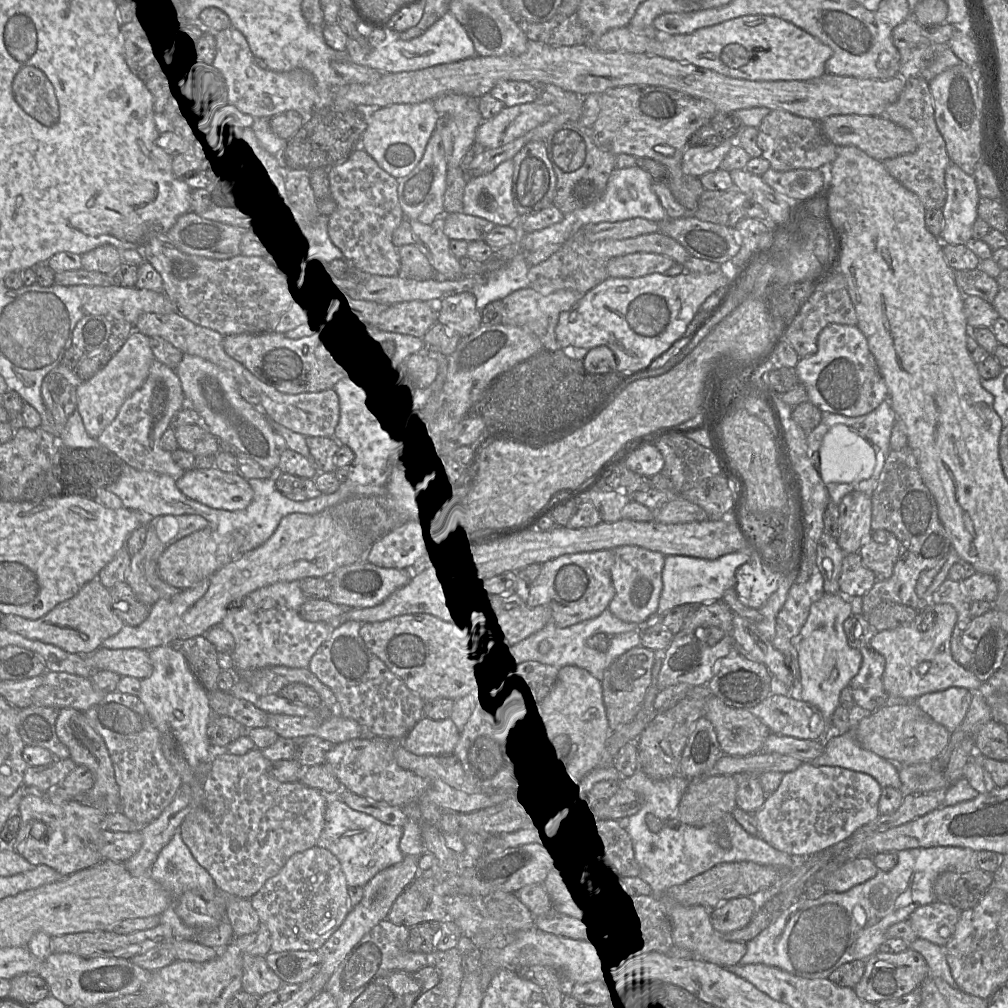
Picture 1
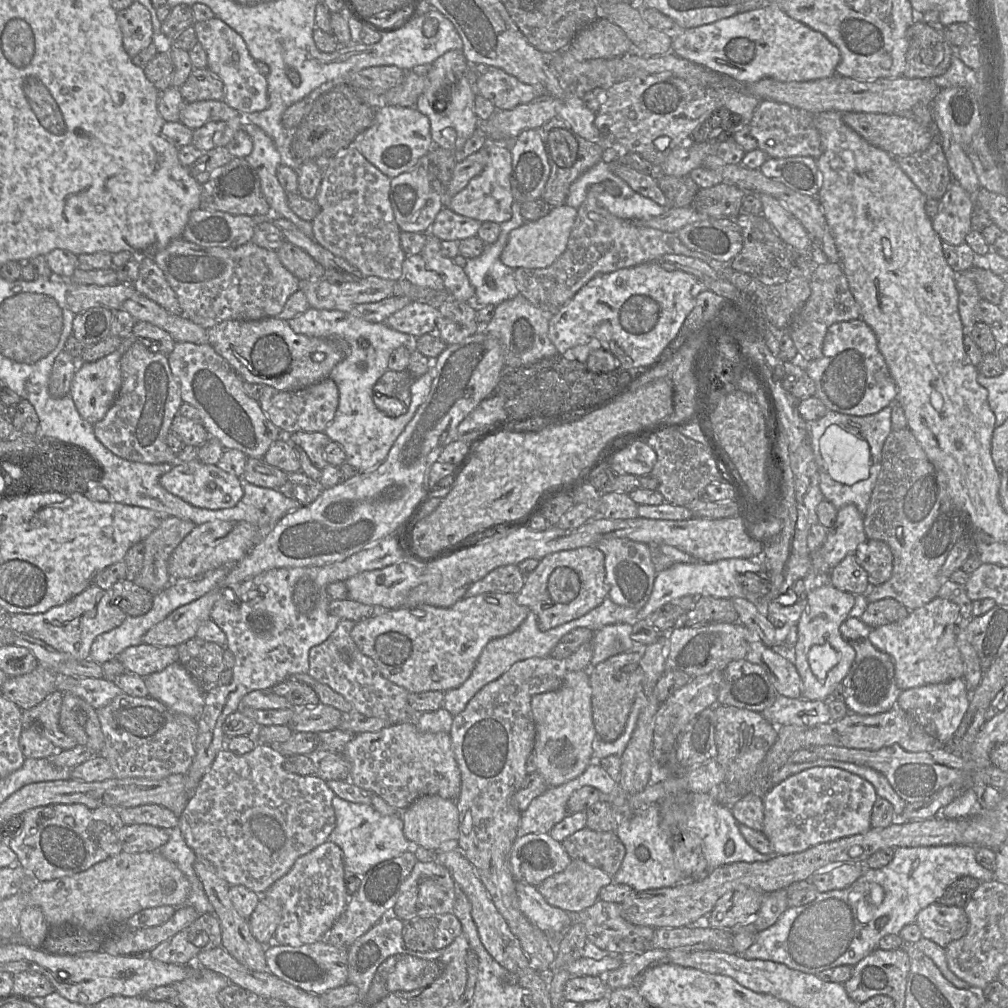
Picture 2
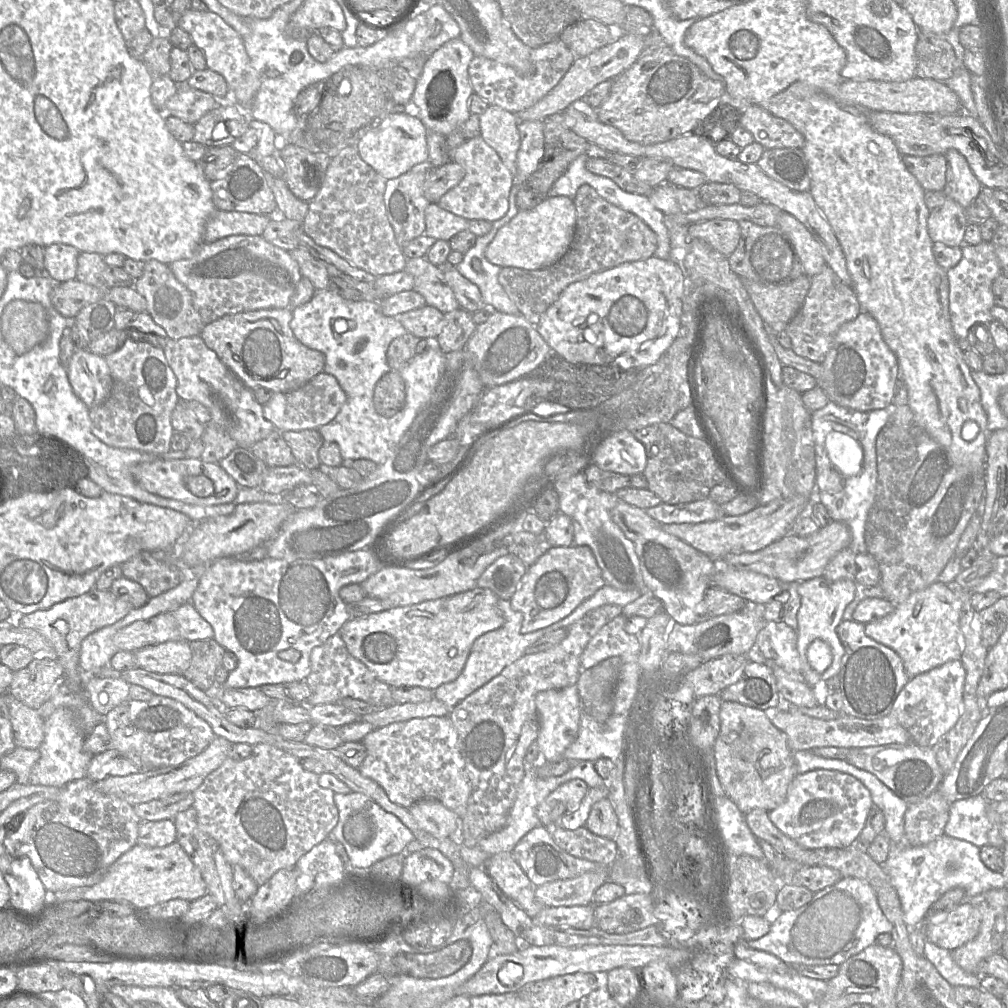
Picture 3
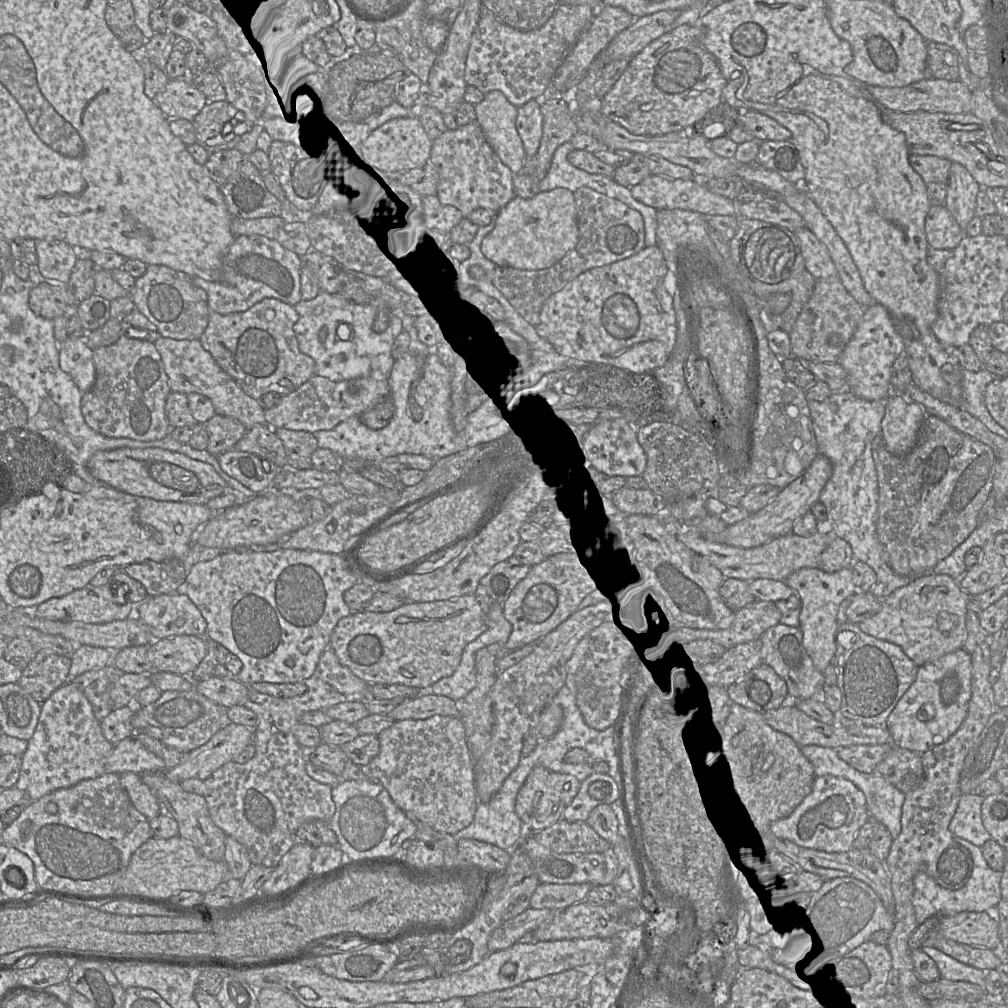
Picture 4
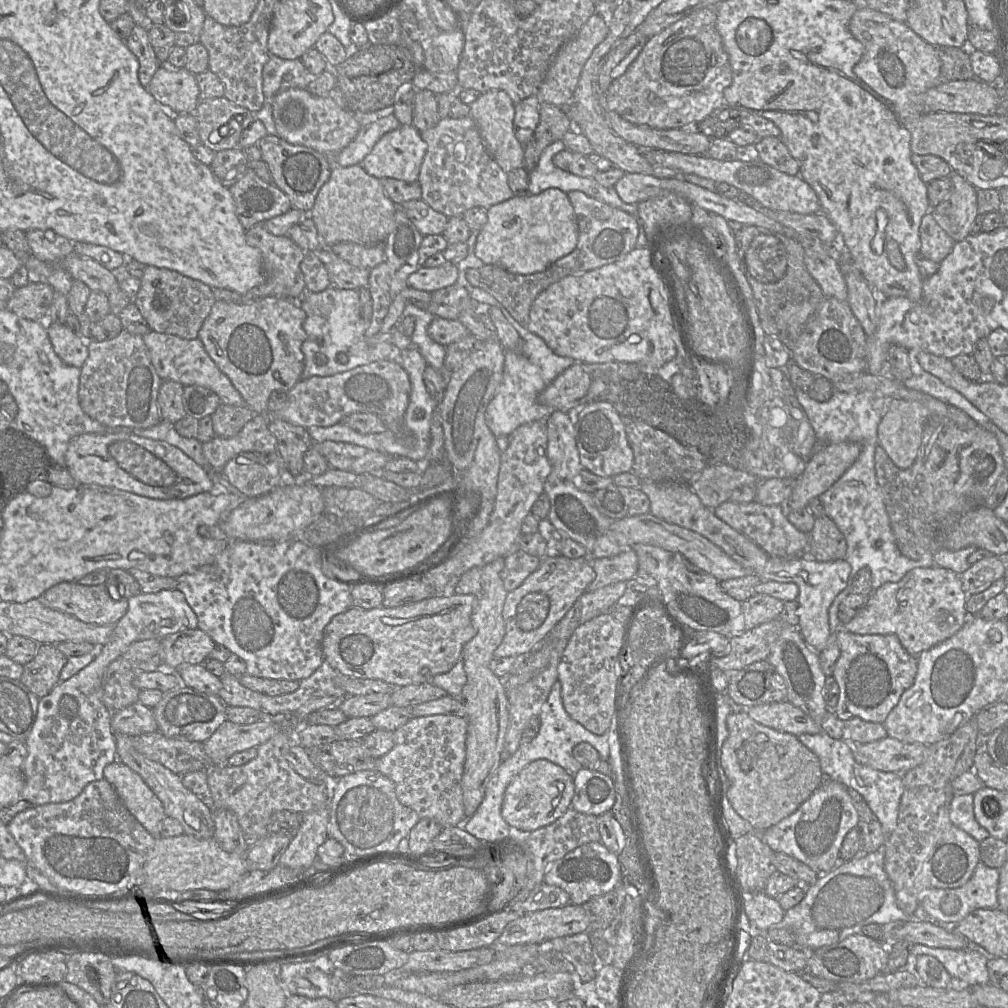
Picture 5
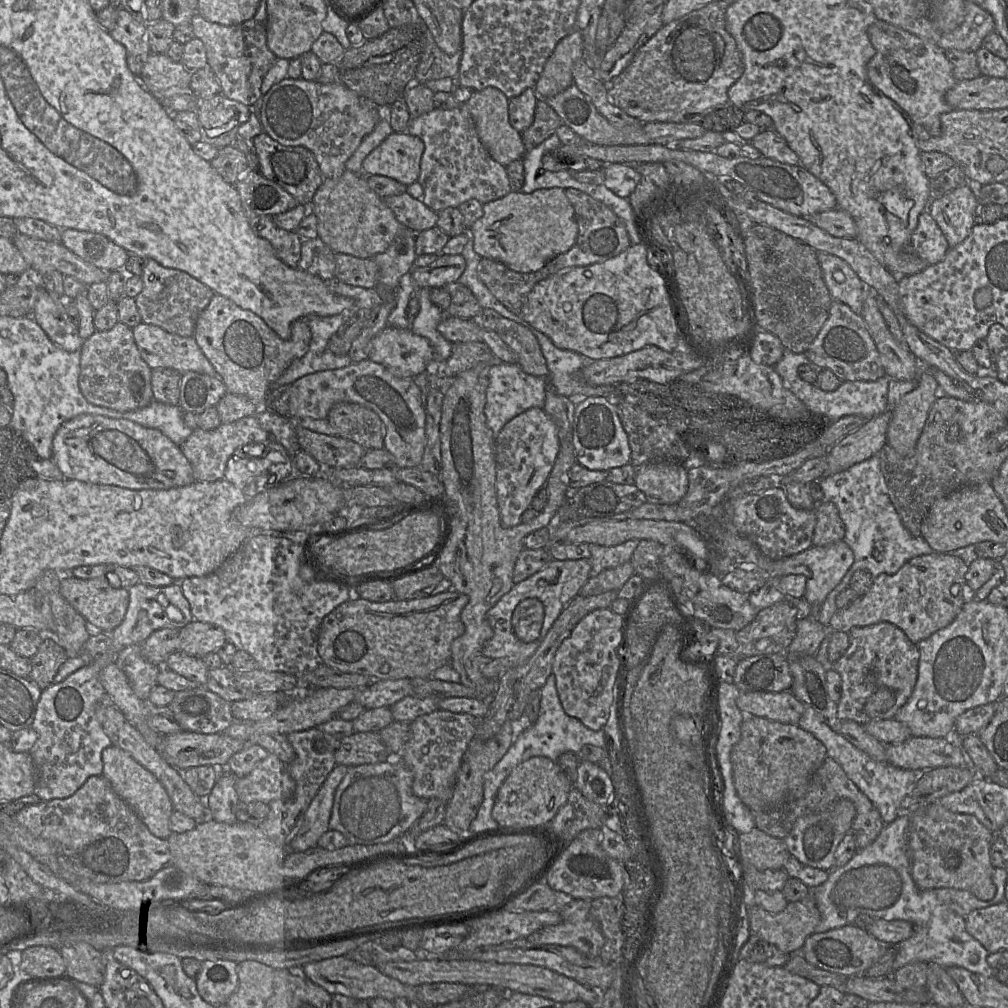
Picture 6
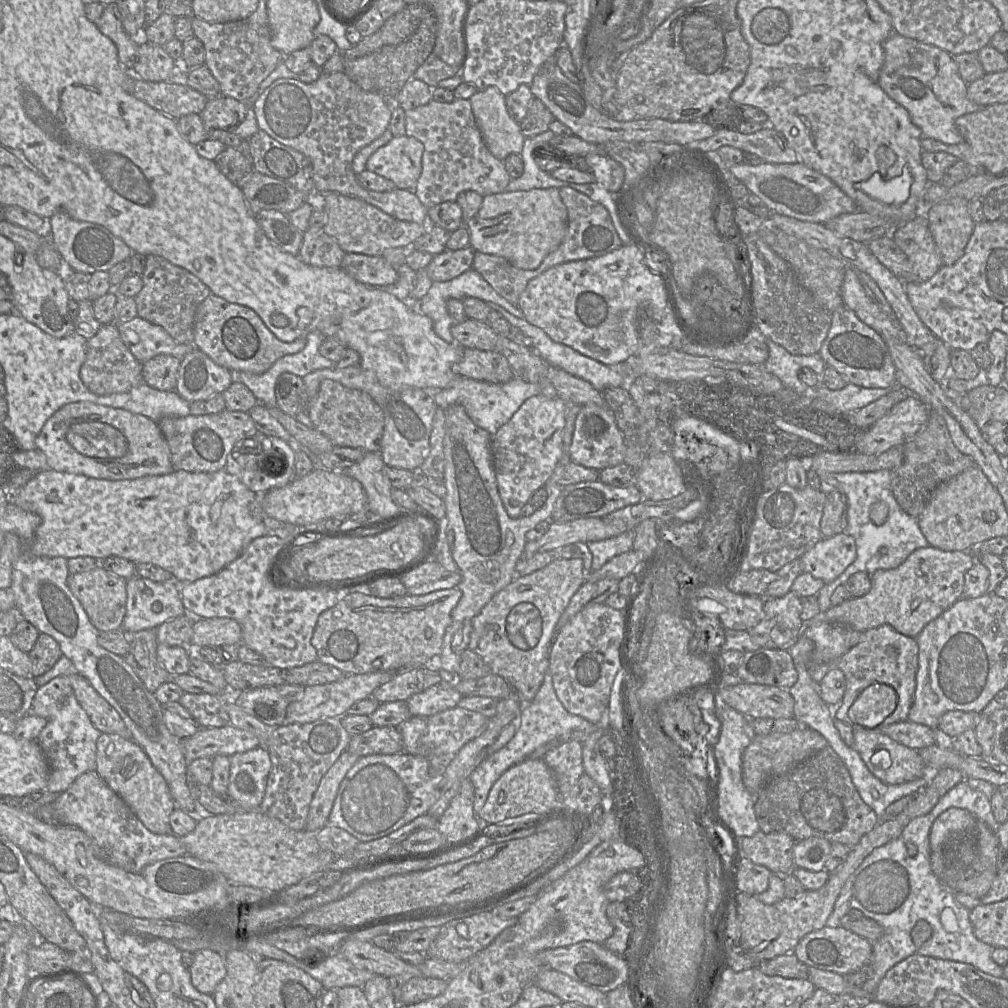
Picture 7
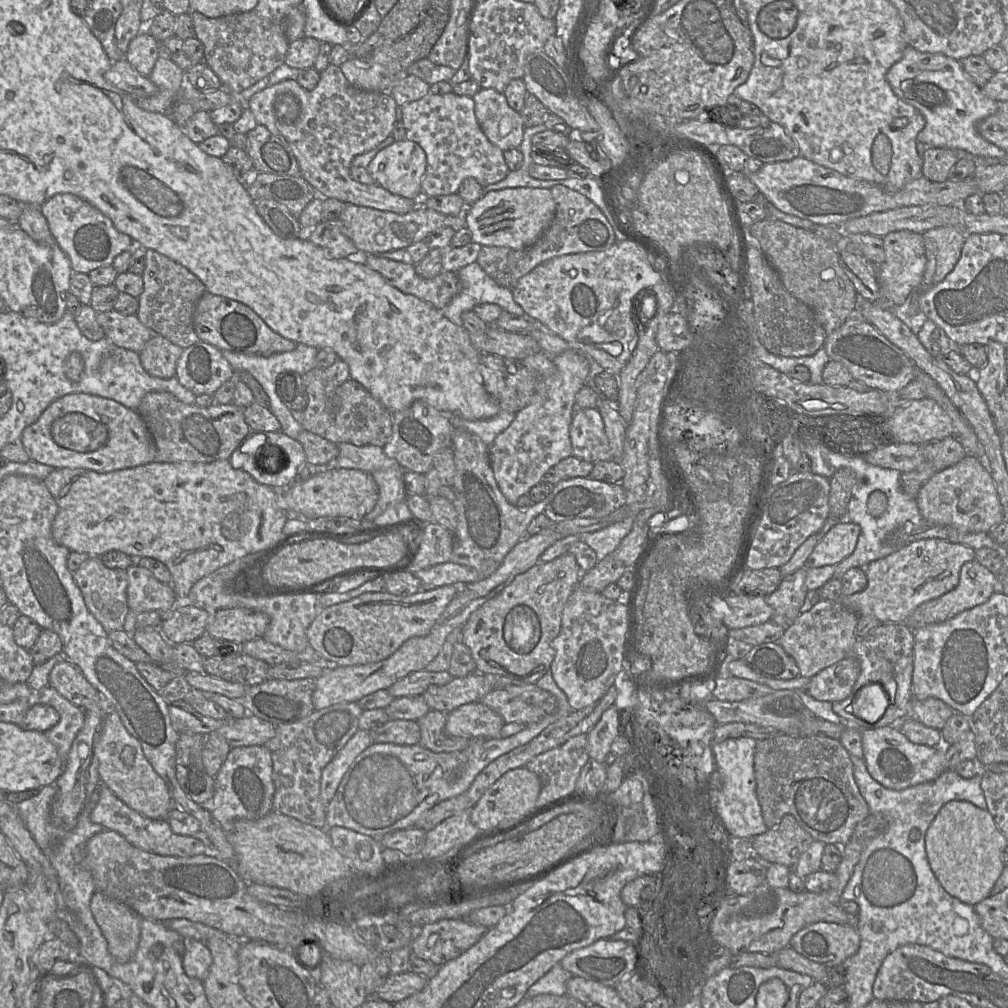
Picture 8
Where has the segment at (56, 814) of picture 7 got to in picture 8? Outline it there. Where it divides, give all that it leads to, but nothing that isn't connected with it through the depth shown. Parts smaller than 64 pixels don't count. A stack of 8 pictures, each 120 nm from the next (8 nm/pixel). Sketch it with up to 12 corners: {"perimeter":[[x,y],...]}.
{"perimeter":[[103,784],[90,818],[133,846],[174,857],[214,855],[168,820],[129,807]]}

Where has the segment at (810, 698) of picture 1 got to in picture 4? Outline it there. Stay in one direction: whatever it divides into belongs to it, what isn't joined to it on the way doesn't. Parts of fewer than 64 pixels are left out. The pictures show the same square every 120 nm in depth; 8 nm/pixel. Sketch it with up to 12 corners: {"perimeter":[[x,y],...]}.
{"perimeter":[[801,568],[802,643],[823,673],[836,653],[837,613],[858,590],[851,568]]}

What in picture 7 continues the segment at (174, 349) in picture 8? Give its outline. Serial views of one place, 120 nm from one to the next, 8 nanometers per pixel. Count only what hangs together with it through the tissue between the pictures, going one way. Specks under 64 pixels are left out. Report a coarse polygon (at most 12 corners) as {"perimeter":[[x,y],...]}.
{"perimeter":[[158,355],[142,364],[144,382],[175,390],[180,361]]}

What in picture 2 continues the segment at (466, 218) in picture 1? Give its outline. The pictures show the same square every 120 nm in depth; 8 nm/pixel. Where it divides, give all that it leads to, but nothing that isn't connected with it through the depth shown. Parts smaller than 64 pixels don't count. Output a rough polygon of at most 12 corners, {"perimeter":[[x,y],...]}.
{"perimeter":[[443,207],[429,232],[441,241],[477,236],[478,220]]}

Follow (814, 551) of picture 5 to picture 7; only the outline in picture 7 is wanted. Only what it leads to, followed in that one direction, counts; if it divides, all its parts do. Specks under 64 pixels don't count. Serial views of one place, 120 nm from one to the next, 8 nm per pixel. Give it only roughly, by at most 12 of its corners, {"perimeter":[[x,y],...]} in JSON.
{"perimeter":[[833,491],[826,495],[820,522],[822,537],[847,527],[847,498]]}

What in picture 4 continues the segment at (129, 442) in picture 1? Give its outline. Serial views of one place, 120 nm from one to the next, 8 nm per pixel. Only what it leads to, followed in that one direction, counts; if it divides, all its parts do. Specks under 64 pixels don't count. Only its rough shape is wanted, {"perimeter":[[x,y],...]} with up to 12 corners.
{"perimeter":[[154,343],[93,350],[81,411],[111,438],[159,440],[171,392]]}

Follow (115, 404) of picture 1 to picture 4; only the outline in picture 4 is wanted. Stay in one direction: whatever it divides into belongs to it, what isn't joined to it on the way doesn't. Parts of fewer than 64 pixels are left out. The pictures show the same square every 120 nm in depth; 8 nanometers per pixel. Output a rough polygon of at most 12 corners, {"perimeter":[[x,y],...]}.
{"perimeter":[[85,338],[58,345],[61,369],[81,392],[96,378],[93,350]]}

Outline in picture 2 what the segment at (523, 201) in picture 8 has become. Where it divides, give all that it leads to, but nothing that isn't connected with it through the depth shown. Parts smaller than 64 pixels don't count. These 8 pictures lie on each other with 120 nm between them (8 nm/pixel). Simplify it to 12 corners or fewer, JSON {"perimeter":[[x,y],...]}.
{"perimeter":[[564,204],[512,230],[500,259],[549,267],[566,249],[577,209]]}

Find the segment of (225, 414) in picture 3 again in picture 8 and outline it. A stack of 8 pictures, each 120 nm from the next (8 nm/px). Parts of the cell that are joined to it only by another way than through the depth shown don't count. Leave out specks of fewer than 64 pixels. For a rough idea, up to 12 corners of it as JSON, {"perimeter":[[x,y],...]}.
{"perimeter":[[97,313],[105,336],[140,353],[154,334],[135,315]]}

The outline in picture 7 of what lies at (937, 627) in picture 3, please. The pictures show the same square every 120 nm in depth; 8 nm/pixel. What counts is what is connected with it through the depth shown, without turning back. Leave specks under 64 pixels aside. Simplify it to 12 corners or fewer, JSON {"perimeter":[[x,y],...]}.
{"perimeter":[[932,546],[820,612],[916,638],[963,595],[976,558]]}

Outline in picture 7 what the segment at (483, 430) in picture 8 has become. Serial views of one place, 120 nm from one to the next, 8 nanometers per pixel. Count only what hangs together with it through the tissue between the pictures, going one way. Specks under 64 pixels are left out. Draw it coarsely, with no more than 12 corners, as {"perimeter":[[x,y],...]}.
{"perimeter":[[456,376],[426,388],[437,407],[462,405],[493,436],[537,383],[514,377],[489,383]]}

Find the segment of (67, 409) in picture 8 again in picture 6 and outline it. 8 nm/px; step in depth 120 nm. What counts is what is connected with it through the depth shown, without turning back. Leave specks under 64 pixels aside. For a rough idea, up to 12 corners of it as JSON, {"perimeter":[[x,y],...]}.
{"perimeter":[[81,414],[53,438],[65,479],[131,490],[194,482],[157,429]]}

